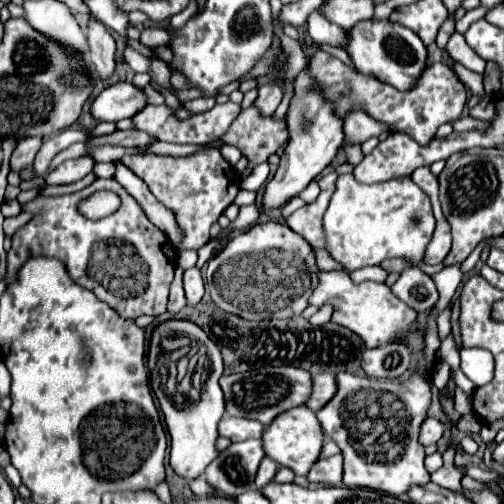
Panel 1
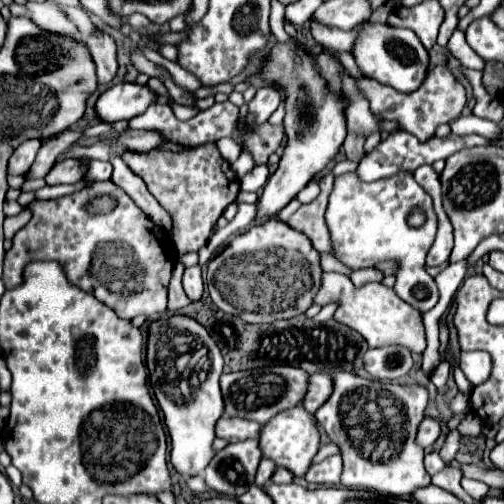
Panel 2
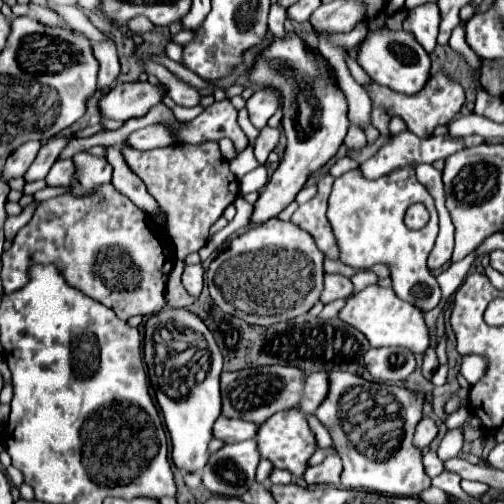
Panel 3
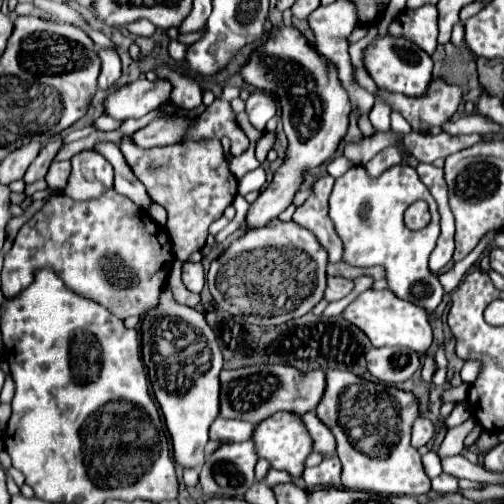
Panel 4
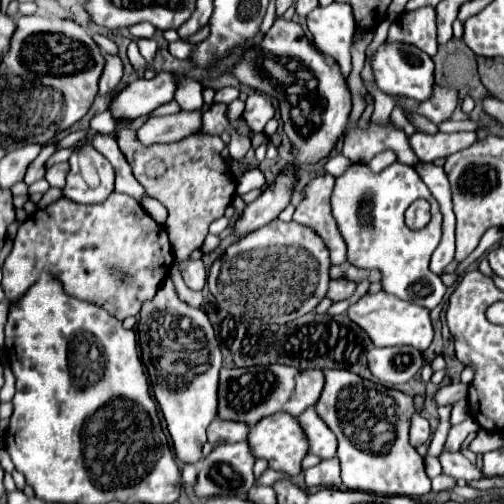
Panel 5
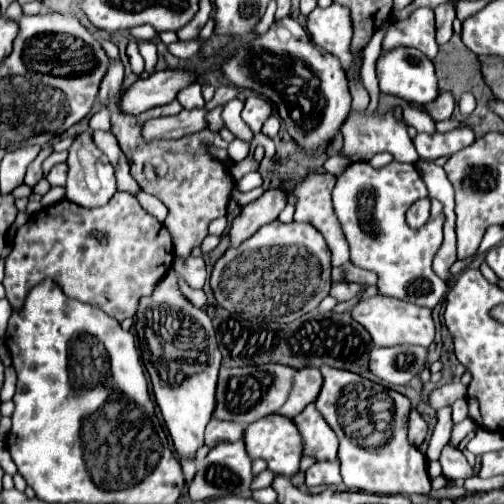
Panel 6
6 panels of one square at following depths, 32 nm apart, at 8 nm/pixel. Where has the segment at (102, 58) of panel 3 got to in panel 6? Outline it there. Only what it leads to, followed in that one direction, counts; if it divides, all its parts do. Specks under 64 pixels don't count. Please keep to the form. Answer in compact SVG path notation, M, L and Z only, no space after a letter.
M112 60L112 68L106 72L102 84L98 102L110 110L110 122L112 122L112 134L118 138L118 144L122 152L126 154L130 162L130 174L138 182L138 186L160 198L168 208L168 230L174 238L175 256L188 256L194 246L200 246L202 240L208 236L208 224L214 218L226 216L226 204L230 200L230 188L234 186L230 172L224 172L220 168L220 162L212 158L206 152L208 144L214 144L218 148L228 148L228 142L220 138L220 134L204 129L200 133L188 134L178 140L150 140L146 142L142 138L142 126L150 118L162 118L170 114L178 114L182 110L182 104L178 100L150 108L142 114L126 114L120 108L120 100L124 96L122 88L124 80L124 66L118 60Z

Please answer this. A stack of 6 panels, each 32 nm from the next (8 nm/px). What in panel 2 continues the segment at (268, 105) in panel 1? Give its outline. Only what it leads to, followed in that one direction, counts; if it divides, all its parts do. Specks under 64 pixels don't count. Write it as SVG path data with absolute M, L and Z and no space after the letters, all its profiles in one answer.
M276 86L260 88L256 92L256 96L248 104L250 112L254 114L254 122L256 124L264 124L274 114L274 110L278 108L280 98L282 98L282 94L280 94L280 90Z

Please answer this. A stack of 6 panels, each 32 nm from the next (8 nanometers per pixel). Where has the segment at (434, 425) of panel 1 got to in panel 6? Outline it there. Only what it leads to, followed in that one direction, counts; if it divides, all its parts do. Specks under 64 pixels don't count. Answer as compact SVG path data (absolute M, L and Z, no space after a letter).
M412 410L410 416L408 416L408 440L412 446L420 446L426 438L426 432L428 432L428 424L424 422L424 418Z

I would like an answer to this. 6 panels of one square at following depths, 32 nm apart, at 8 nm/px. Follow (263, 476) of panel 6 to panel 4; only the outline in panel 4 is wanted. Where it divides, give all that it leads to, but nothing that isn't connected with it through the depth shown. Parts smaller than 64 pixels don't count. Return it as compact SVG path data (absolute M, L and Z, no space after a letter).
M268 470L268 474L264 476L264 484L274 486L280 482L290 482L292 476L288 476L288 472L280 472L280 470Z

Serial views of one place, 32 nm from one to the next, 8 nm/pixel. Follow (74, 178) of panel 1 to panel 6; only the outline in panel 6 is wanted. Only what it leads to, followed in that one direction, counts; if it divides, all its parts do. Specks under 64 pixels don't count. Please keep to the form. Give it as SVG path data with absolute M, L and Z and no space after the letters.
M66 162L56 164L56 166L50 170L50 174L48 174L48 182L50 182L52 186L64 186L64 184L66 184L66 172L68 172Z

